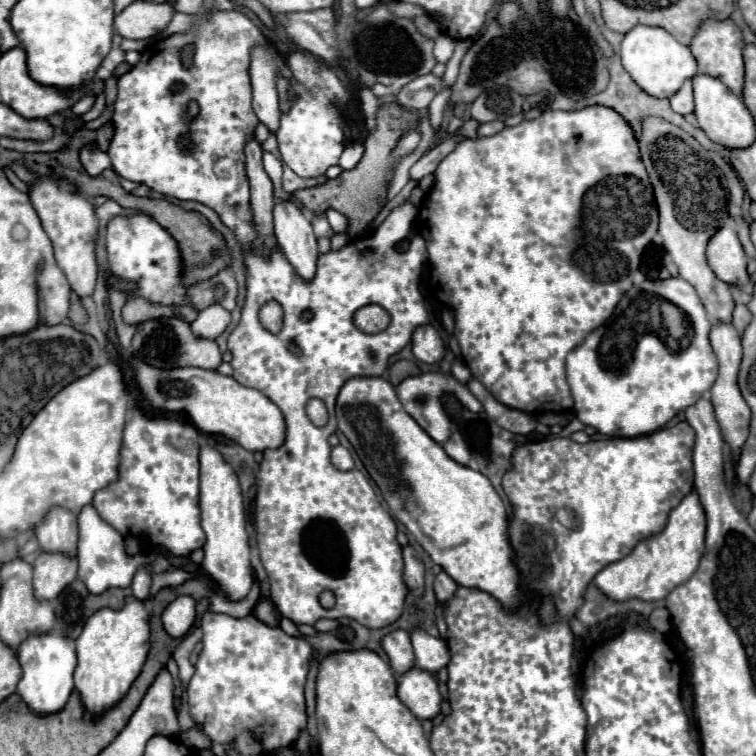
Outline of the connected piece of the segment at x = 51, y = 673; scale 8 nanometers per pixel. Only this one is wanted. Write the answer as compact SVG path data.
M36 632L30 634L18 646L18 660L22 664L24 676L18 682L16 692L24 702L38 714L52 714L64 708L70 692L74 690L74 668L76 668L76 648L74 640L56 632Z

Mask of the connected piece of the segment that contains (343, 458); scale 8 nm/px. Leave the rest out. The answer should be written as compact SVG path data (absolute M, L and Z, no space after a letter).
M336 446L336 448L332 450L332 464L334 464L338 470L352 470L352 468L354 468L352 454L350 454L344 446Z

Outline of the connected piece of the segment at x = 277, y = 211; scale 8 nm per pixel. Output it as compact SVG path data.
M282 200L274 206L274 234L296 272L304 280L312 280L318 260L316 236L310 220L292 200Z

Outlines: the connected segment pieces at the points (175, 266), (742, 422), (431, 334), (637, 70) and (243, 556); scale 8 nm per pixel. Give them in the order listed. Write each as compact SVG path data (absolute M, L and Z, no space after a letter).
M134 214L130 218L114 218L108 224L108 260L110 268L116 276L126 278L130 282L136 282L138 296L146 296L146 300L154 300L158 304L182 304L184 300L192 302L198 310L206 308L206 304L218 302L222 296L220 286L210 284L194 284L190 288L180 288L180 256L178 246L174 244L172 236L158 226L150 216L146 214Z
M714 322L712 330L710 330L710 346L716 354L718 360L718 378L710 390L710 400L714 404L716 410L716 418L720 422L722 434L726 444L732 448L732 454L738 456L746 436L748 436L748 422L750 422L750 412L748 412L748 404L744 402L740 388L738 388L738 368L740 368L740 360L742 360L742 344L740 344L740 336L738 330L734 328L734 324L726 324L726 322Z
M424 324L412 332L412 352L420 362L434 364L444 356L444 342L434 326Z
M638 24L630 32L626 32L620 56L622 56L622 66L632 76L632 80L654 98L670 98L684 84L684 80L692 78L698 72L696 58L692 56L690 48L680 44L670 32L658 26Z
M212 444L200 446L200 510L202 530L206 532L202 568L220 584L230 600L242 600L252 588L250 542L246 532L242 490L234 468Z

